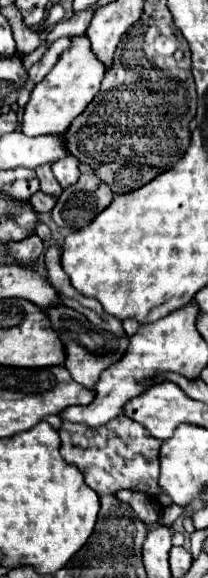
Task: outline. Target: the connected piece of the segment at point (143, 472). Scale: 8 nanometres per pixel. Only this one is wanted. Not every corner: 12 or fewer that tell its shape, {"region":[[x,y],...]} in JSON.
{"region":[[118,416],[60,428],[60,454],[90,488],[158,488],[160,440]]}

